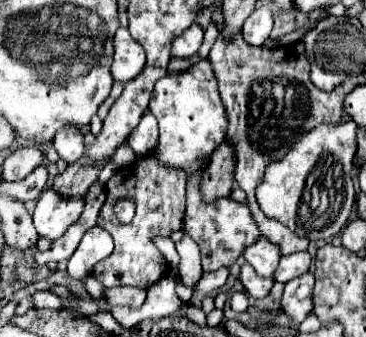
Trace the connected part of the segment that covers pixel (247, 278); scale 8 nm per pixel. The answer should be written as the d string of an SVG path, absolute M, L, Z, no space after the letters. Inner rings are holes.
M242 264L240 282L242 282L244 288L248 290L248 294L258 300L258 298L266 298L266 296L268 296L274 280L272 280L272 278L260 278L260 276L256 276L256 272L252 270L252 266Z

